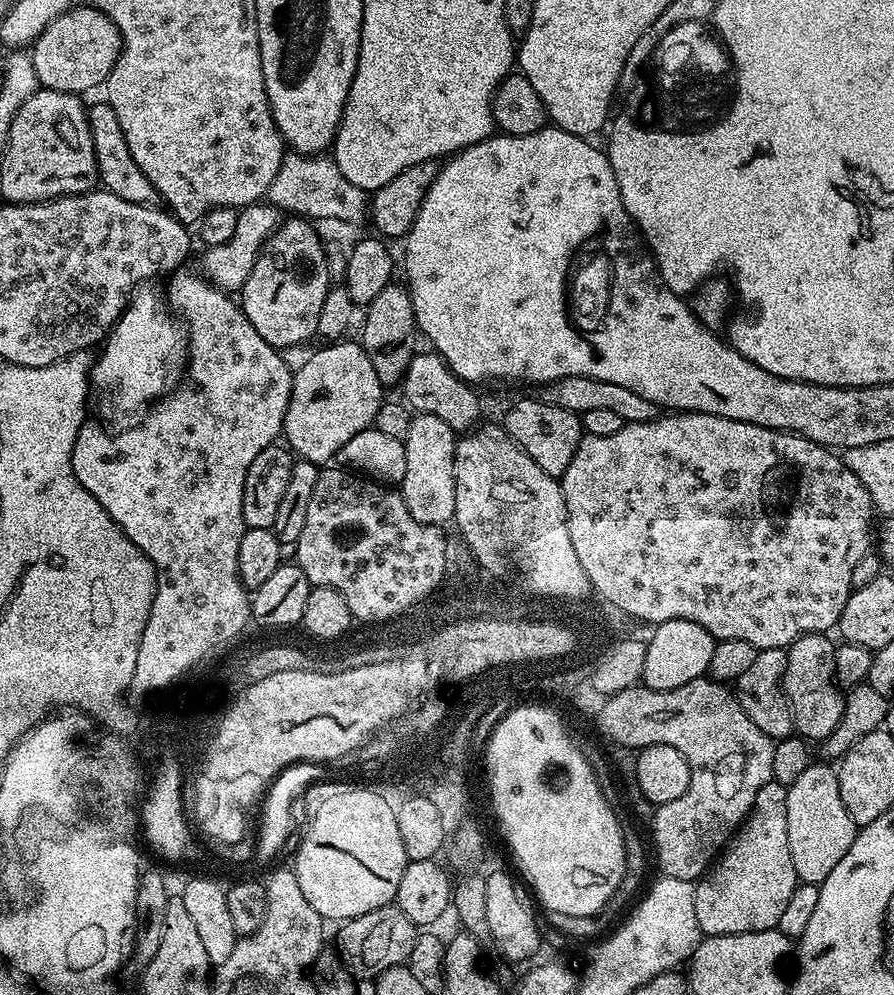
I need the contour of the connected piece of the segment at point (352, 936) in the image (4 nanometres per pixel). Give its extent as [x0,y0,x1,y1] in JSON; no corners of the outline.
[335,906,418,978]

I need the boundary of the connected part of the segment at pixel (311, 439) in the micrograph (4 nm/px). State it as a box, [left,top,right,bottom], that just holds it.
[283,342,386,466]

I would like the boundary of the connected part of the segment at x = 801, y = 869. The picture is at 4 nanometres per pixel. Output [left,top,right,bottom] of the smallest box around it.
[786,762,858,886]

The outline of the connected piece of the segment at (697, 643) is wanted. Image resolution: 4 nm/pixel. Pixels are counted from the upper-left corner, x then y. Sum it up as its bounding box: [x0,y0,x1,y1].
[640,620,717,692]

